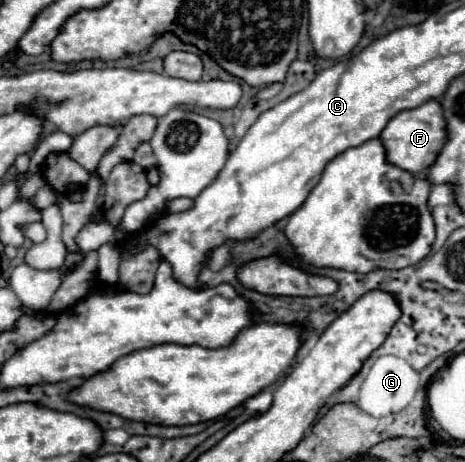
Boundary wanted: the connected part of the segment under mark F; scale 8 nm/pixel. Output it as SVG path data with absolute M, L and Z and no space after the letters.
M428 101L416 109L400 111L396 117L388 121L384 131L380 133L380 141L386 151L386 161L390 165L396 165L412 175L422 175L436 159L438 151L442 149L442 143L446 141L446 121L442 117L442 107L438 101Z

